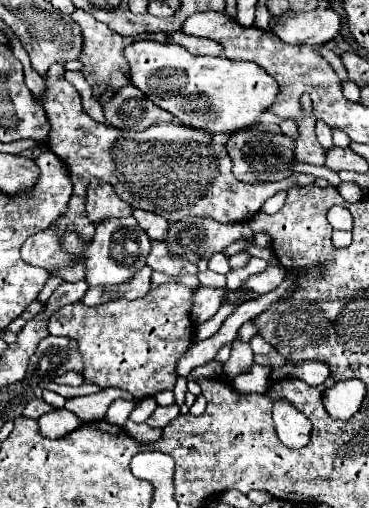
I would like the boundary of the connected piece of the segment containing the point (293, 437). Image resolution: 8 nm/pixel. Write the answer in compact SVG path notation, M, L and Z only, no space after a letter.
M285 400L273 404L273 422L279 440L289 448L303 448L311 436L311 422L303 412Z

